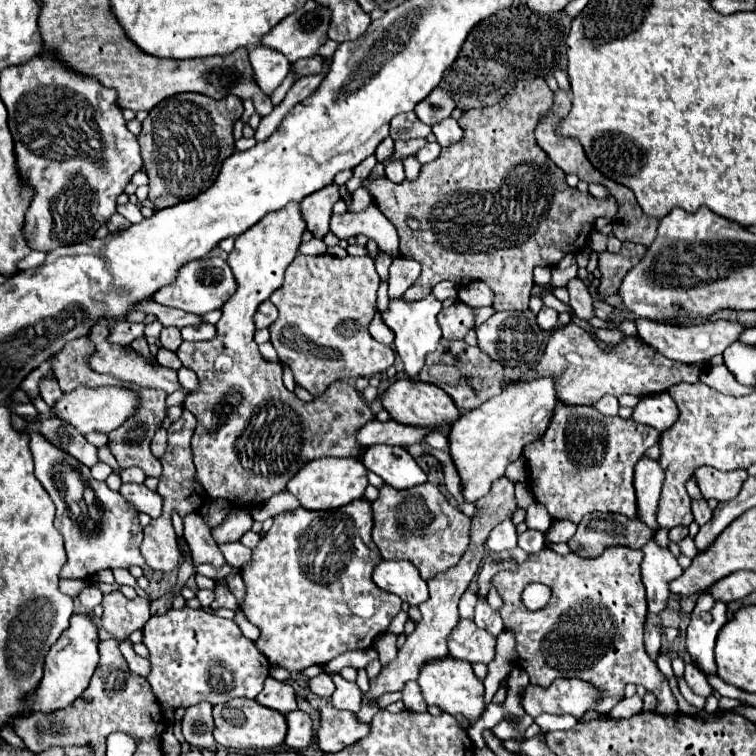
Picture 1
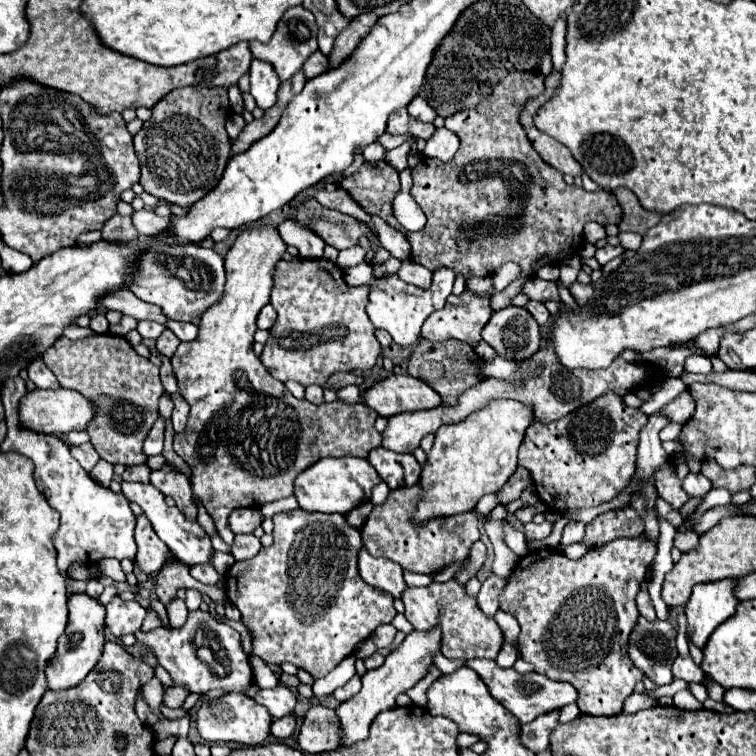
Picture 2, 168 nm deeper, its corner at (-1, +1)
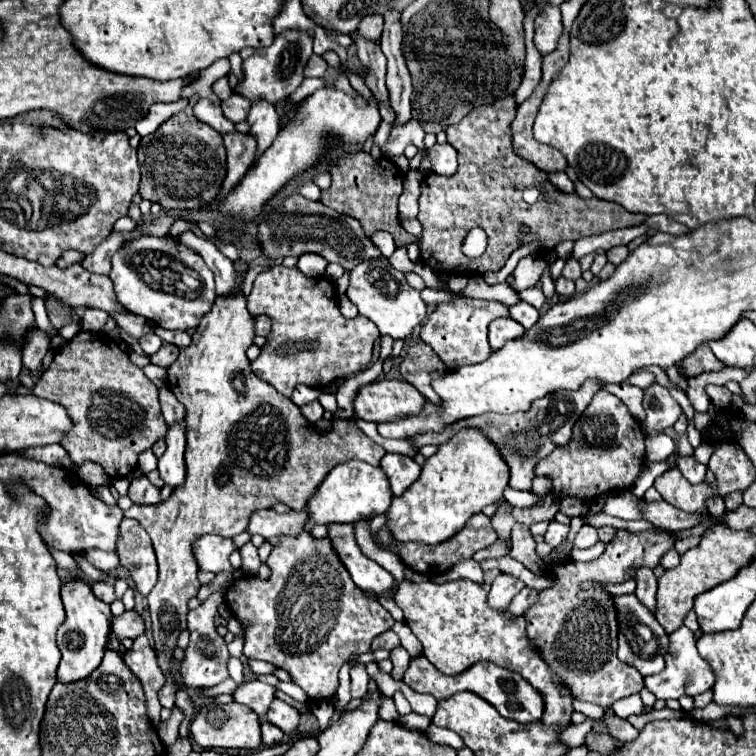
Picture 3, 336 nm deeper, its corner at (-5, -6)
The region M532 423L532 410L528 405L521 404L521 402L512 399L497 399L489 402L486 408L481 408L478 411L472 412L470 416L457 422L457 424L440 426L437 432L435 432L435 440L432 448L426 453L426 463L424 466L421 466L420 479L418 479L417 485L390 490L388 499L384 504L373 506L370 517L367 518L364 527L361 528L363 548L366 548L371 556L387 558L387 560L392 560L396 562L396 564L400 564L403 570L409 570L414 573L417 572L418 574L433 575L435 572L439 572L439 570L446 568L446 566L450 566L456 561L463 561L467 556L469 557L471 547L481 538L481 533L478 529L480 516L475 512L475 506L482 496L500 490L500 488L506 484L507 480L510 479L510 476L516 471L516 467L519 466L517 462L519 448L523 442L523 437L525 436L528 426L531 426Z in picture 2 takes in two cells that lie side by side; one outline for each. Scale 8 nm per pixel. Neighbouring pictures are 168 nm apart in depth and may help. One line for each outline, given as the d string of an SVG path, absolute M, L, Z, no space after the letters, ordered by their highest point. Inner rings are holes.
M497 399L457 424L440 426L432 448L426 453L426 463L421 466L417 485L422 491L410 521L423 525L430 519L475 511L482 496L500 490L516 471L519 448L532 423L528 405L512 399Z
M419 485L390 490L384 504L373 506L370 517L361 528L361 537L363 548L371 556L392 560L400 564L403 570L433 575L446 566L469 557L471 547L481 538L478 529L480 516L475 511L468 511L415 525L410 517L415 512L415 503L418 503L421 491L422 487Z

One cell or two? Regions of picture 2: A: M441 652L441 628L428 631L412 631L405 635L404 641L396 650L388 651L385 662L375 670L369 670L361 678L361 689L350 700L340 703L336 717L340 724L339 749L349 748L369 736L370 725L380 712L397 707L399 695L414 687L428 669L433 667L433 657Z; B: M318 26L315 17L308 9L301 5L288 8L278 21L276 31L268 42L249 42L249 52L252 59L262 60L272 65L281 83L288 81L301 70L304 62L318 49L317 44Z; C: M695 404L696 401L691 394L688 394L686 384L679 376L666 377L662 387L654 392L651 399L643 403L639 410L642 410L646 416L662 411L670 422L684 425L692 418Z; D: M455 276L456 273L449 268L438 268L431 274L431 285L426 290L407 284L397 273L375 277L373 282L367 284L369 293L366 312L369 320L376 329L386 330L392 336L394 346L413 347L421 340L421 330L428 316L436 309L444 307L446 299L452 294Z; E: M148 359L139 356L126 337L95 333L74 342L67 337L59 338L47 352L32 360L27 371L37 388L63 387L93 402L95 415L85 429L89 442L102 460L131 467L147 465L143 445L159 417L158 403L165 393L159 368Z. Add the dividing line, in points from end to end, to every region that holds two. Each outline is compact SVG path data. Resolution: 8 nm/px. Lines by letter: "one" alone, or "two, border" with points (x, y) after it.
A: one
B: one
C: two, border (687, 389), (685, 388), (666, 403), (661, 410)
D: one
E: two, border (43, 355), (42, 361), (60, 386)

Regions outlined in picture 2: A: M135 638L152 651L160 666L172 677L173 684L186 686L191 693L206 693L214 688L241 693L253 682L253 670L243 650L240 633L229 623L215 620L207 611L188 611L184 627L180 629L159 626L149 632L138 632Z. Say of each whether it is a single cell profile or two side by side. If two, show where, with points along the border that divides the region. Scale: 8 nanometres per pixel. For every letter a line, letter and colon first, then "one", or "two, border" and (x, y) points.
A: one

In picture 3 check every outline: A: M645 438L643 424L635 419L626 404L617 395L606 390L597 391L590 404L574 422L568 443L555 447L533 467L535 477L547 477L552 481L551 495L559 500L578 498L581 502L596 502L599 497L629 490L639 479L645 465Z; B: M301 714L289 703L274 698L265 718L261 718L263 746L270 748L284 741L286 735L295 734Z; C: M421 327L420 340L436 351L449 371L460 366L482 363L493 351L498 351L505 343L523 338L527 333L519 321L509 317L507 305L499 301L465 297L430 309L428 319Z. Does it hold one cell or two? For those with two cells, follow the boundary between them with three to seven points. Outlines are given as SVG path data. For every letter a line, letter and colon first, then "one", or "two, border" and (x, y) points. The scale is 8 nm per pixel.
A: one
B: two, border (264, 718), (275, 724), (286, 734)
C: two, border (508, 316), (496, 318), (487, 327), (488, 343), (493, 350)

